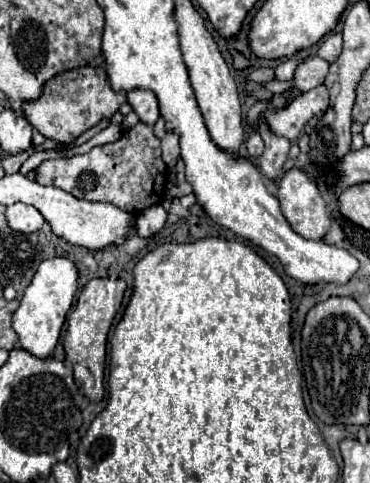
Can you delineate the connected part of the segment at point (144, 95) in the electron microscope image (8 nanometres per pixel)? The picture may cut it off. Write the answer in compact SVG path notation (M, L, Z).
M135 89L127 93L127 103L133 107L133 111L137 113L137 117L141 119L141 123L153 125L159 119L159 105L157 105L157 97L151 91L143 91L143 89Z

